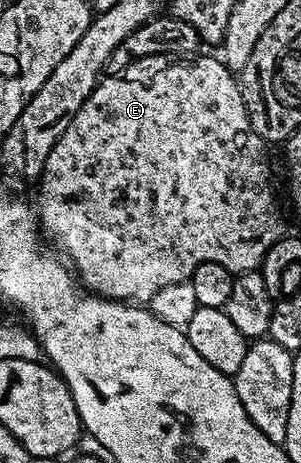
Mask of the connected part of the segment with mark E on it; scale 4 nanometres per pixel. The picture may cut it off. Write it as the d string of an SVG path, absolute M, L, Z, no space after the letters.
M197 57L188 58L188 63L171 61L168 67L153 72L148 79L125 79L127 77L122 74L108 74L100 78L85 105L77 109L77 117L69 121L69 129L65 129L57 145L53 145L43 166L43 173L37 180L37 222L46 242L56 252L66 256L70 266L77 272L80 284L90 294L99 295L102 299L150 301L157 292L165 289L165 285L190 280L195 267L202 263L220 263L226 271L232 273L259 271L272 245L278 239L284 238L283 215L279 212L278 201L275 200L275 187L271 184L271 163L267 160L269 147L249 121L236 72L229 70L223 64L222 58L195 58Z

